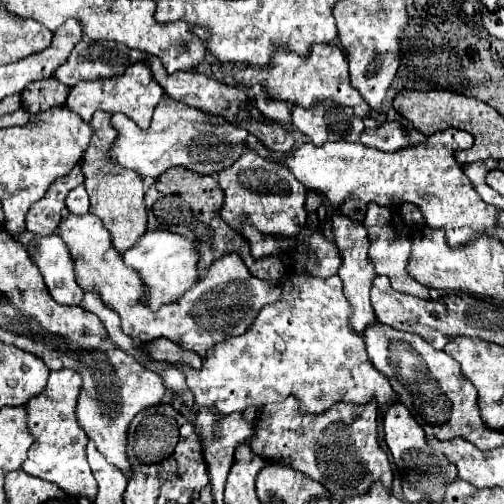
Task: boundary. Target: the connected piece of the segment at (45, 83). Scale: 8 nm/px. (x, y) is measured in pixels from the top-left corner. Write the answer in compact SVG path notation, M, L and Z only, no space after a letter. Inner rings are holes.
M54 78L38 80L22 92L22 110L28 114L38 114L52 106L64 106L68 90L68 86L56 82Z

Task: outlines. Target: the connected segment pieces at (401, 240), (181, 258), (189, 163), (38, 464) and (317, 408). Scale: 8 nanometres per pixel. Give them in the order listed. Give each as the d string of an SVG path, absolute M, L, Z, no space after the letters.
M368 204L366 206L366 216L364 222L366 232L368 232L368 240L370 240L370 260L374 264L376 274L386 276L390 280L392 290L396 292L404 292L404 294L412 294L416 298L428 298L428 288L412 282L412 278L406 274L406 264L408 264L408 256L410 256L410 240L402 222L402 216L392 210L392 208L384 208L378 204Z
M166 230L146 232L124 254L124 264L140 274L140 280L146 288L146 296L142 298L142 302L150 310L158 310L164 304L176 302L186 290L190 290L194 286L194 282L198 282L200 276L198 276L198 270L196 270L196 260L198 260L198 256L192 250L192 246L182 236L170 234Z
M162 98L158 104L150 128L138 128L128 116L114 114L112 126L118 136L110 146L110 160L122 168L134 170L142 178L156 180L162 172L182 166L196 174L216 174L232 166L240 154L244 152L242 142L246 142L248 132L238 128L224 118L208 118L202 110L174 102L170 98Z
M68 368L56 370L56 372L50 372L44 392L34 396L26 404L26 410L28 410L26 422L36 442L34 446L30 446L26 462L22 464L22 470L36 478L42 478L46 482L60 486L66 494L86 496L92 502L96 498L98 486L86 460L88 438L80 430L80 424L76 420L76 404L78 404L80 388L82 388L82 378L74 370L68 370Z
M294 274L286 276L280 286L288 288L288 294L282 300L264 306L246 334L226 338L224 342L208 350L202 360L202 370L194 370L186 364L178 366L184 372L188 390L194 394L194 402L198 406L210 406L210 402L224 402L216 406L216 414L226 416L232 412L244 412L250 406L262 408L272 402L282 402L288 396L296 396L302 402L304 412L320 414L322 410L330 408L334 402L340 400L354 404L366 404L372 398L376 398L378 404L396 400L388 378L378 372L368 360L362 338L350 334L350 328L346 326L350 304L342 294L342 280L338 276L320 278Z

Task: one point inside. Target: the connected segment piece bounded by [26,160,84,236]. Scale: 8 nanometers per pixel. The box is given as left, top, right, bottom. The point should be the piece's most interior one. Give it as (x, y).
(43, 217)

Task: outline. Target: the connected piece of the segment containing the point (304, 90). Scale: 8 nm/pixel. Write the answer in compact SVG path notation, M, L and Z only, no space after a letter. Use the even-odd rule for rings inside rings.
M312 44L306 58L292 54L286 50L286 46L274 46L270 64L262 70L256 70L252 66L238 70L234 74L234 80L242 88L252 88L252 90L266 90L270 98L278 98L282 102L290 104L300 104L304 108L310 108L316 100L334 100L344 106L352 106L360 118L366 118L370 114L370 106L364 102L364 98L354 92L350 86L350 76L348 76L348 62L344 58L344 52L336 44Z

